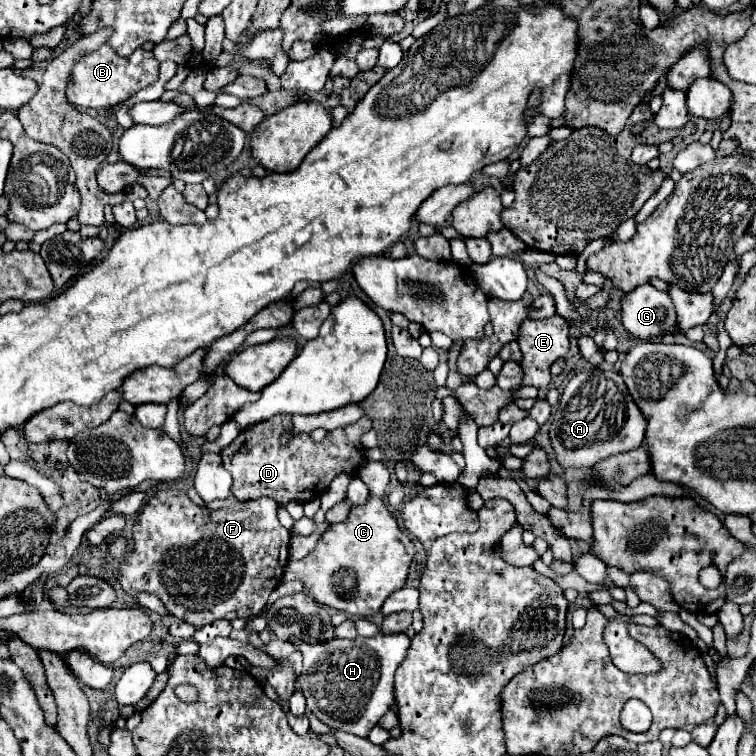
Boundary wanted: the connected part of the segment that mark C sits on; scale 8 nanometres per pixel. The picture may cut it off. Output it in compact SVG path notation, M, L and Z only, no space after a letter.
M366 460L360 470L358 470L358 478L362 482L368 482L370 492L374 492L370 496L370 500L364 506L352 508L348 518L340 524L332 524L318 540L316 548L302 560L290 560L284 572L284 580L300 580L304 584L304 592L310 594L318 604L346 612L350 616L358 616L358 618L372 618L376 612L380 612L384 600L394 592L400 590L406 582L408 576L408 566L414 558L414 544L408 538L408 534L404 534L398 528L396 518L390 514L384 498L380 492L386 492L388 484L390 484L390 472L382 462L374 462L374 460Z

